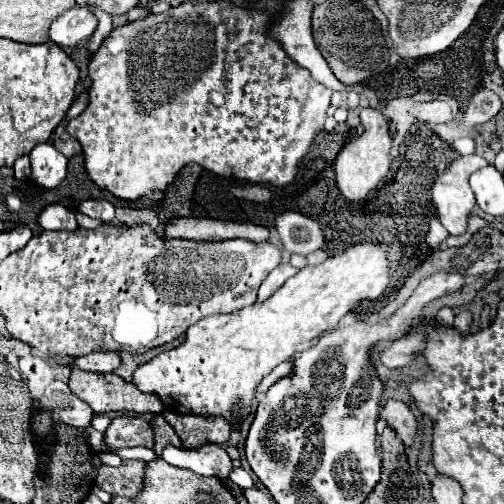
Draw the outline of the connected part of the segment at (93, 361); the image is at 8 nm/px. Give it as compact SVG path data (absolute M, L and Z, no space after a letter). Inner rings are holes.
M91 353L83 357L73 357L69 367L81 369L81 371L93 371L93 373L111 373L121 365L121 359L117 353Z

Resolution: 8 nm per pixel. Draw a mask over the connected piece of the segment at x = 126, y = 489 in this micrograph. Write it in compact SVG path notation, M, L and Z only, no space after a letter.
M123 461L119 467L101 464L97 469L95 484L111 495L135 497L143 487L143 469L143 461Z

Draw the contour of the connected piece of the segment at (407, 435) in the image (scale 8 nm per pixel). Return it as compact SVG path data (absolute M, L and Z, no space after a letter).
M387 401L387 405L381 409L381 417L387 421L387 425L391 425L397 431L397 435L407 447L413 445L417 435L417 419L405 403Z

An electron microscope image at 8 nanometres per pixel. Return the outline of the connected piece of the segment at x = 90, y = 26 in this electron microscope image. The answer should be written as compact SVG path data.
M71 7L67 9L65 13L61 13L49 27L49 37L61 45L61 47L75 47L77 43L81 43L83 39L89 39L93 35L93 31L97 29L97 17L87 11L87 9L81 9L81 7Z

